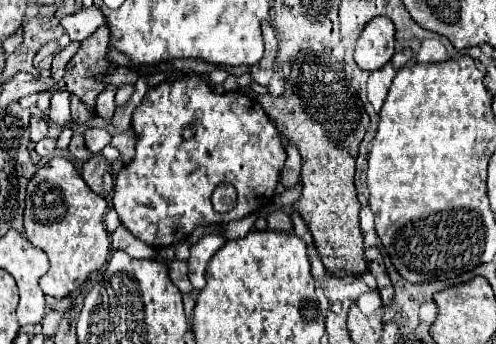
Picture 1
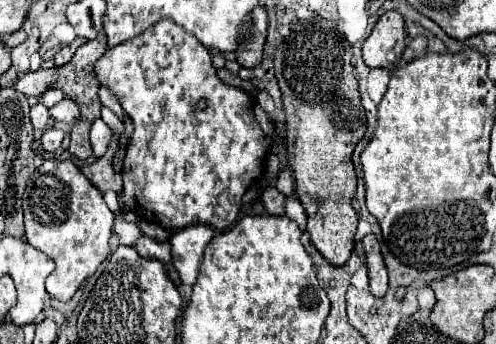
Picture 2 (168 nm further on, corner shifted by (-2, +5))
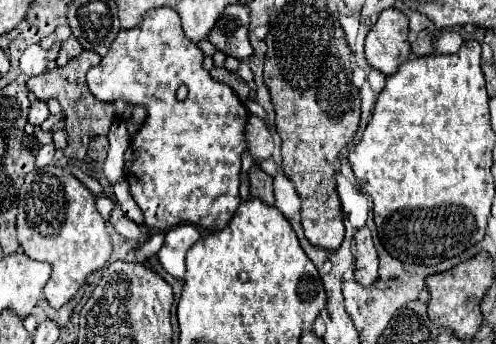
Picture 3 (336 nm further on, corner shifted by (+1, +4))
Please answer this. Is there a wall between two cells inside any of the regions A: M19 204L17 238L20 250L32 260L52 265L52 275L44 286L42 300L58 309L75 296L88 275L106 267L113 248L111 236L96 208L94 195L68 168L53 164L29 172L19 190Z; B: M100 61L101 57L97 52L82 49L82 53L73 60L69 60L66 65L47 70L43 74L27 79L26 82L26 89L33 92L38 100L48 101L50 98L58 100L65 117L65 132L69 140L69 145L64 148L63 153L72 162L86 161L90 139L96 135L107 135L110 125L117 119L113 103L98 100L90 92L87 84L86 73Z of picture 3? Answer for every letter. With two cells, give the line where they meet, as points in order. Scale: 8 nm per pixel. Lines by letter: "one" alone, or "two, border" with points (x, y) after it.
A: one
B: one

